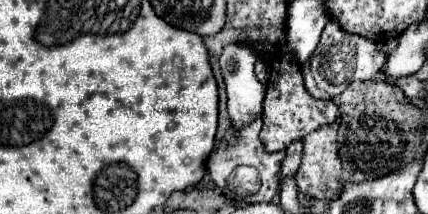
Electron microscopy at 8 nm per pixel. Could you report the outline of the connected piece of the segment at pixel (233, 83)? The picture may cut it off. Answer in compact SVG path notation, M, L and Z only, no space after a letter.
M226 46L220 56L220 68L226 82L228 114L234 126L248 124L262 112L264 84L254 74L254 62L258 54L248 46Z

